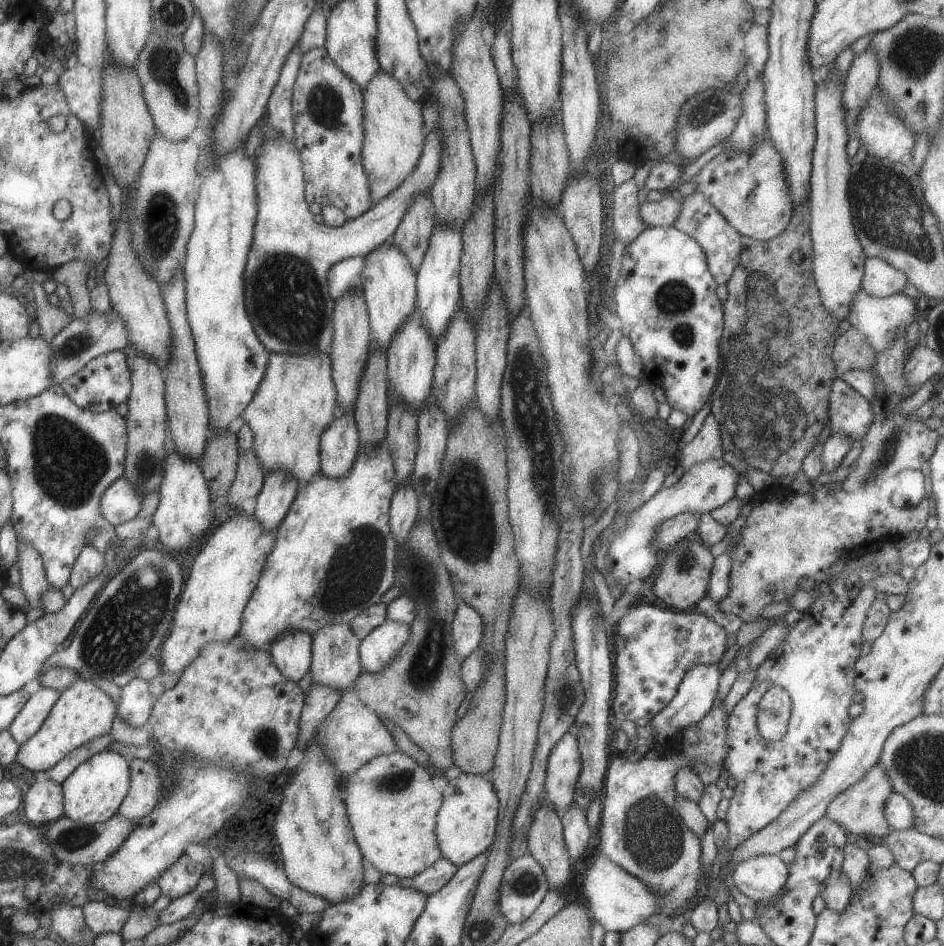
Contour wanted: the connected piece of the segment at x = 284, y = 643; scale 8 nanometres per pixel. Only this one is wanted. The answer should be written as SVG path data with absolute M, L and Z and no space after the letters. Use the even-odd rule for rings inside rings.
M287 630L269 644L268 652L287 680L299 682L310 671L311 648L312 637L305 630Z

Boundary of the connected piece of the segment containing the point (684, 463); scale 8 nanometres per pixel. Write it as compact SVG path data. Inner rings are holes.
M709 413L691 442L682 446L678 471L687 470L689 466L699 464L709 458L721 458L721 452L719 426L713 414Z

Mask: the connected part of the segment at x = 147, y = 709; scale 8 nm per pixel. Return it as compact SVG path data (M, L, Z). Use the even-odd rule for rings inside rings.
M135 677L123 688L120 688L119 702L116 714L125 720L131 728L139 728L149 721L152 706L149 701L149 690L147 681Z

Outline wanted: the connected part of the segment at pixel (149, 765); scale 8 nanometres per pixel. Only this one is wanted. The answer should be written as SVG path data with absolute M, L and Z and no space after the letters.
M129 757L127 761L130 770L129 788L117 813L135 821L147 816L158 803L161 779L154 759Z

